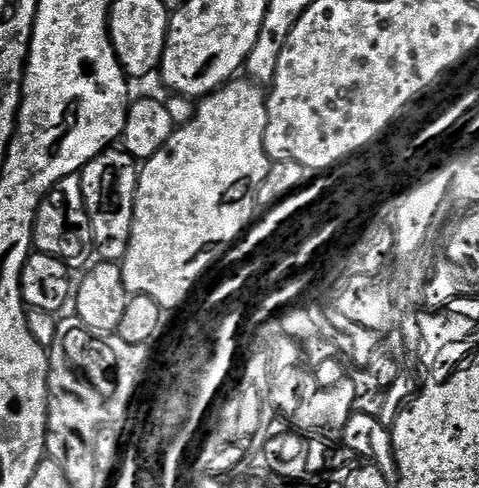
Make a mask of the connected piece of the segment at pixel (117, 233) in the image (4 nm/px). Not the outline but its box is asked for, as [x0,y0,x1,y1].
[80,146,139,262]

